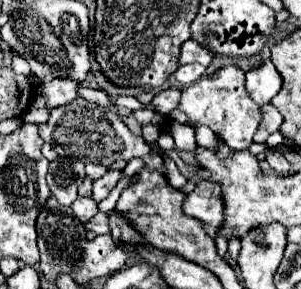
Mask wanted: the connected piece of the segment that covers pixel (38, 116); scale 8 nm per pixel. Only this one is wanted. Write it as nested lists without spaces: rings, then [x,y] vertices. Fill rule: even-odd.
[[[34,107],[28,108],[25,113],[22,114],[22,119],[26,123],[41,124],[45,123],[50,116],[50,109],[47,107],[37,109]]]

